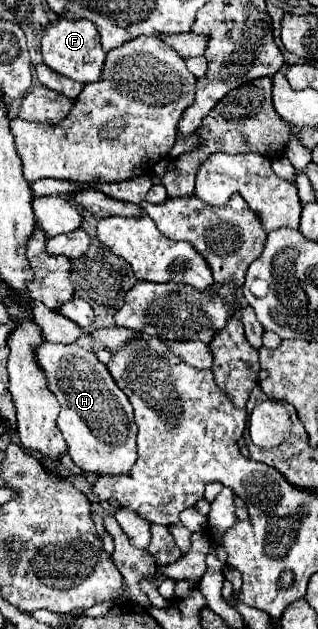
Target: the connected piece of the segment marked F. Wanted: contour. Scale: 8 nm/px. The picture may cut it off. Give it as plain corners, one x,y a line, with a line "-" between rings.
59,16
55,22
49,22
49,26
45,28
41,38
41,54
43,54
43,62
51,70
83,84
99,80
101,68
107,56
97,40
97,28
95,24
91,24
91,20
85,20
85,18
69,20
63,16

